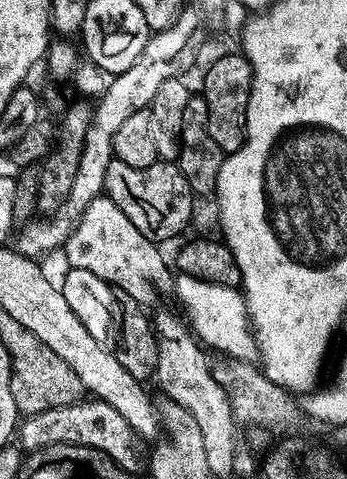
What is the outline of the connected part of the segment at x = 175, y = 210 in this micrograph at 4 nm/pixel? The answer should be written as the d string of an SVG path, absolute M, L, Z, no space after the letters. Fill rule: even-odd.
M161 159L152 167L128 167L128 163L123 161L111 161L106 172L104 193L112 199L112 203L116 203L116 207L120 207L120 211L124 211L124 215L128 215L128 219L132 219L132 227L136 227L136 231L140 231L155 243L163 243L162 241L168 240L169 237L176 236L189 223L196 201L196 194L190 189L177 164Z

